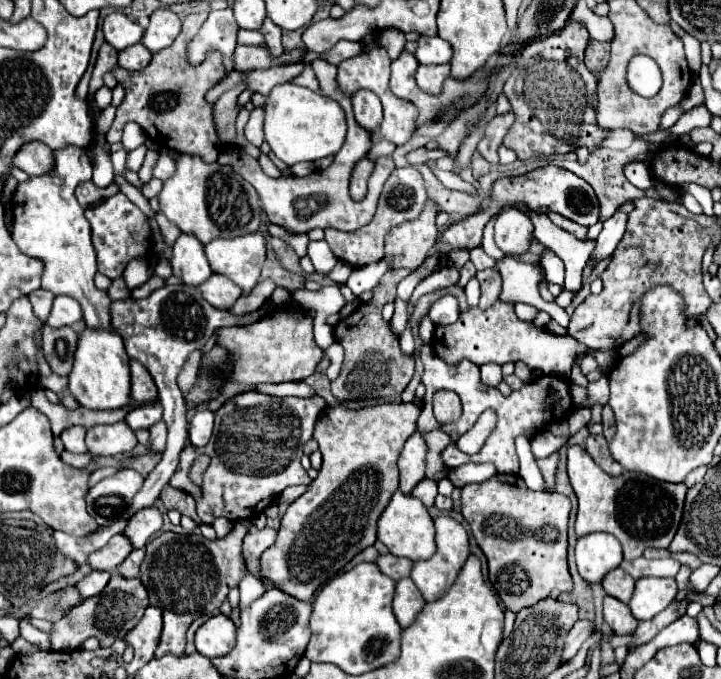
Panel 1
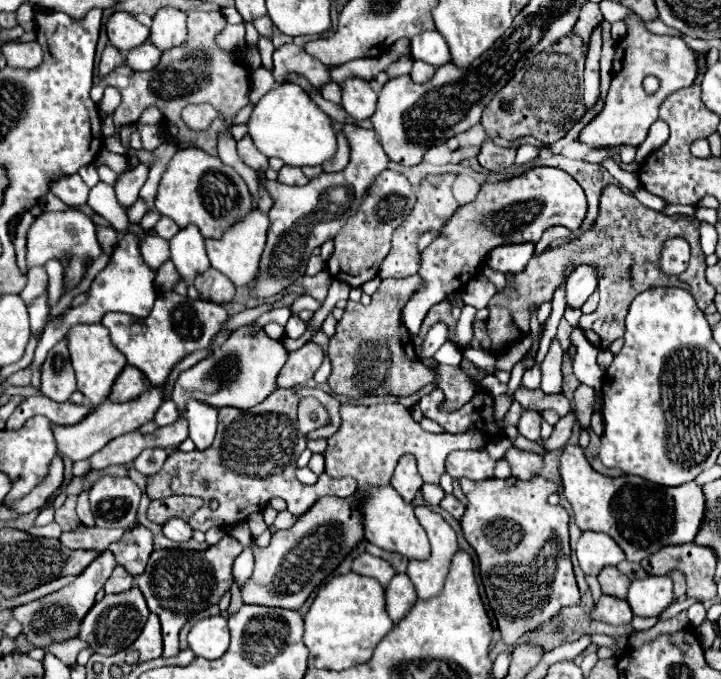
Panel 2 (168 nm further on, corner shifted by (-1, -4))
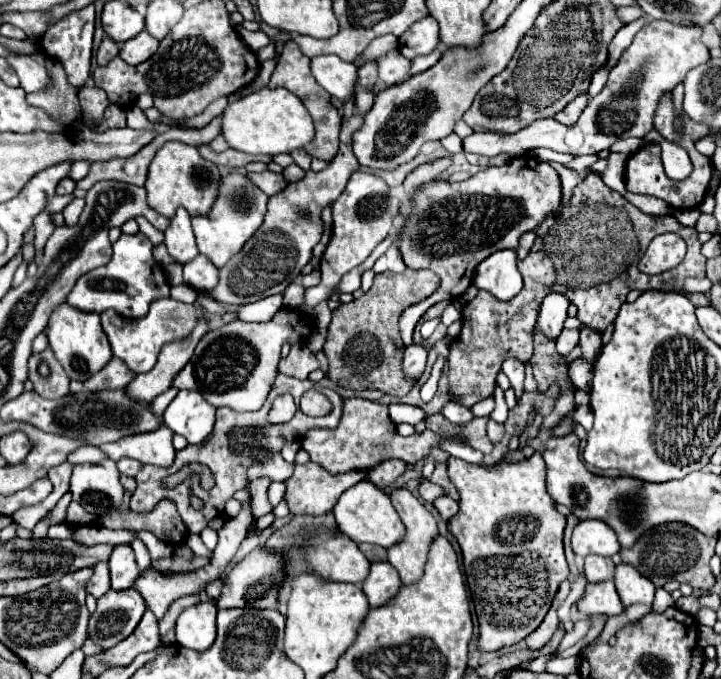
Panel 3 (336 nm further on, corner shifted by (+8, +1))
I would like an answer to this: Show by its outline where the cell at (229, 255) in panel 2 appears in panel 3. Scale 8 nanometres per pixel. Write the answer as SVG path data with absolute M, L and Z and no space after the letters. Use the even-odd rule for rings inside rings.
M231 170L221 176L217 198L211 210L205 216L193 216L193 232L197 238L197 248L205 254L217 268L223 268L231 256L235 256L243 244L255 234L255 230L263 224L263 216L267 212L269 196L259 190L247 176L247 172Z

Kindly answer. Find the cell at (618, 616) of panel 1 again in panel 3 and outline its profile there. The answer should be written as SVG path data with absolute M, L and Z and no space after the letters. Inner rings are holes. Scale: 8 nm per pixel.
M613 580L587 584L581 600L577 602L577 608L585 616L593 616L593 614L615 616L615 614L623 612L623 604L621 604L621 600L617 596Z

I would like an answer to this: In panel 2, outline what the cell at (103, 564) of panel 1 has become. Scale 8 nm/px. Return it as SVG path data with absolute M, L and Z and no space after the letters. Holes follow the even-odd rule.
M104 551L100 553L100 557L96 557L78 577L74 583L42 597L42 599L36 599L32 603L26 603L26 605L20 605L14 609L14 619L18 619L22 625L24 625L24 633L28 635L28 639L36 645L36 647L46 647L48 643L54 643L54 641L64 641L64 639L72 639L78 631L78 625L80 625L80 619L84 619L84 615L88 613L88 609L92 607L94 603L94 597L96 593L104 587L106 579L112 575L116 567L116 559L112 555L112 551Z

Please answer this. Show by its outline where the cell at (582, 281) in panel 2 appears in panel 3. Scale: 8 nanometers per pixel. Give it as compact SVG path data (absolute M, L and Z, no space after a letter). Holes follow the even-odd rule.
M557 292L547 294L543 304L541 304L541 310L539 310L537 330L543 336L547 336L549 340L557 340L559 334L563 332L567 308L569 308L569 300L563 298L563 294L557 294Z

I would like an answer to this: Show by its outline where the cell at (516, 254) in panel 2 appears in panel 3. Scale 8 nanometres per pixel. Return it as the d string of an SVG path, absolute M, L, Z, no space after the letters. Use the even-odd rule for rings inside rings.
M499 250L475 270L473 286L489 292L497 300L511 300L521 290L521 274L517 270L515 250Z

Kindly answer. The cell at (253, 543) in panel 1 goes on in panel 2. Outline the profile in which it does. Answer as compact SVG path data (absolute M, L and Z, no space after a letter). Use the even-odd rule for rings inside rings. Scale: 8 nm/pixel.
M262 513L250 515L250 517L248 517L248 525L250 525L250 531L252 531L254 537L258 537L258 535L262 535L262 533L266 531L266 523L264 523L264 519L262 519Z

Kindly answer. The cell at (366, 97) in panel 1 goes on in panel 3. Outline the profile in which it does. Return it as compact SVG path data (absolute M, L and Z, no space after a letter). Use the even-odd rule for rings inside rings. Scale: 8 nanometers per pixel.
M335 54L311 58L311 72L319 86L323 86L331 96L347 102L355 90L357 68L339 60Z

